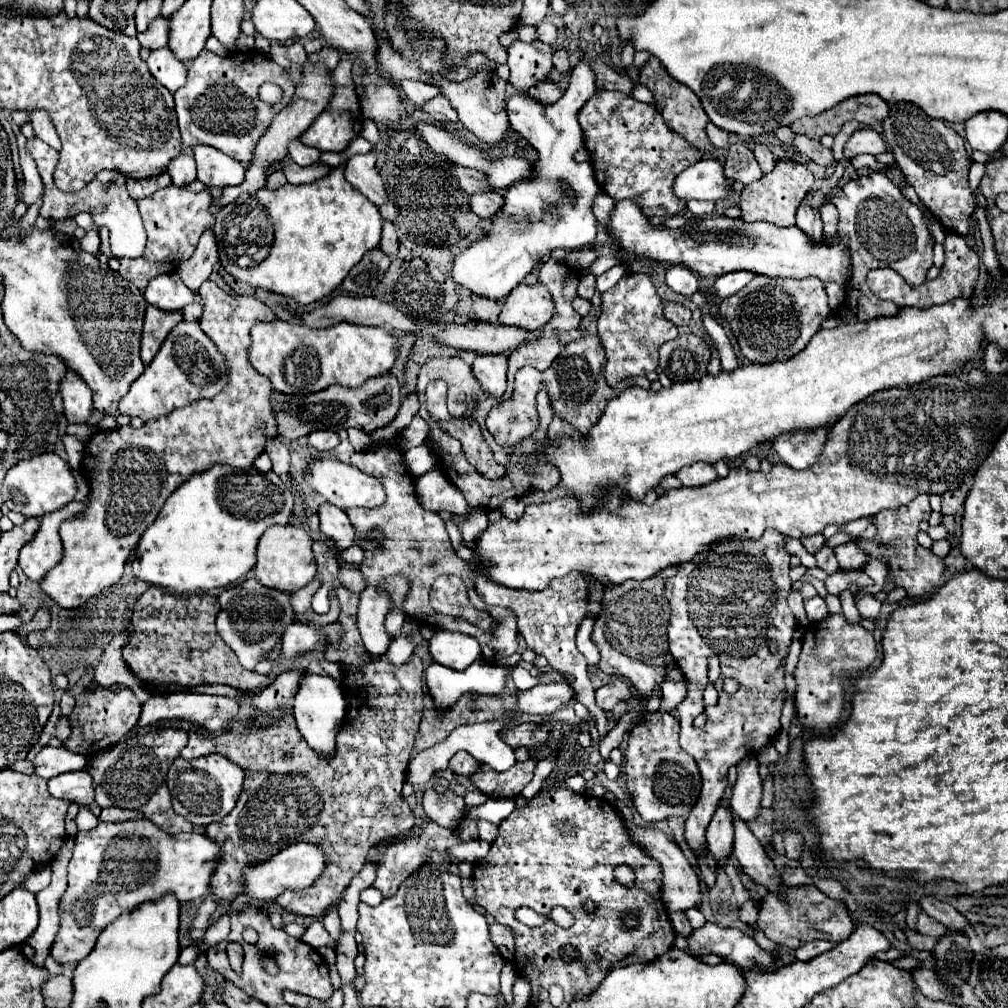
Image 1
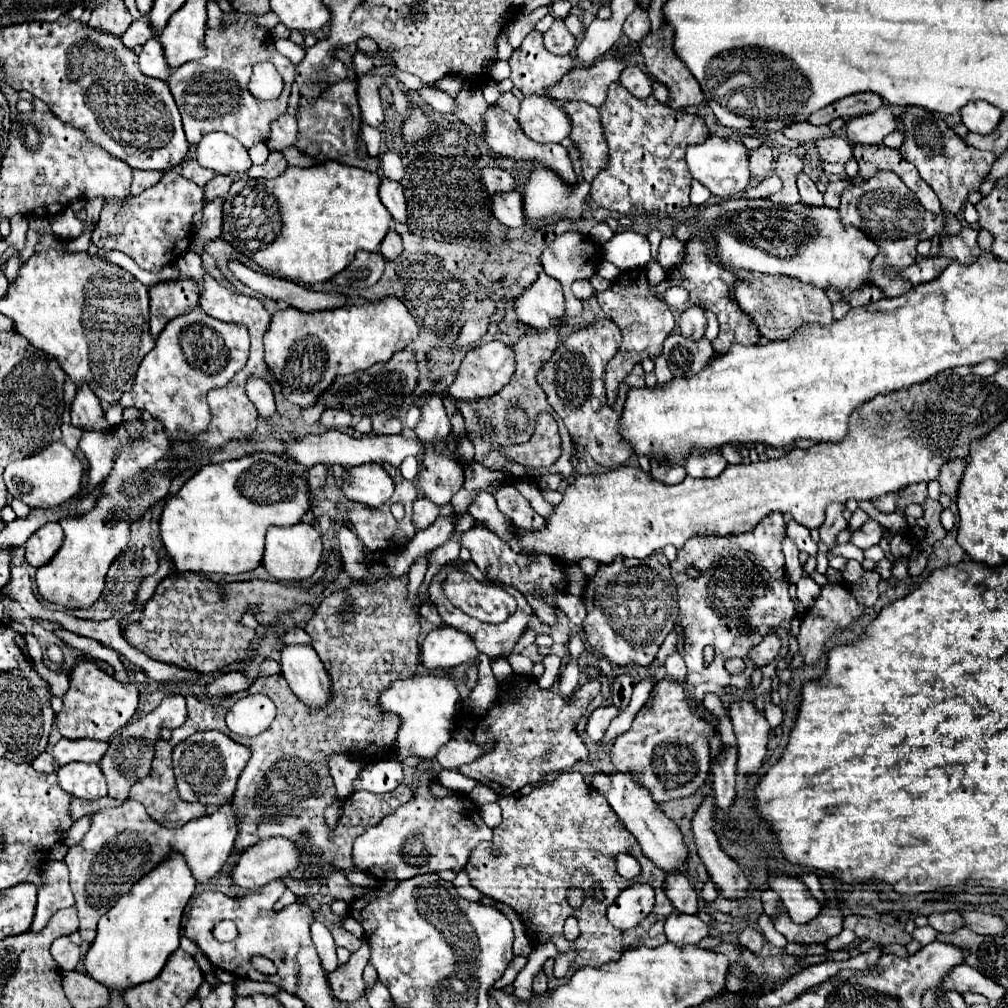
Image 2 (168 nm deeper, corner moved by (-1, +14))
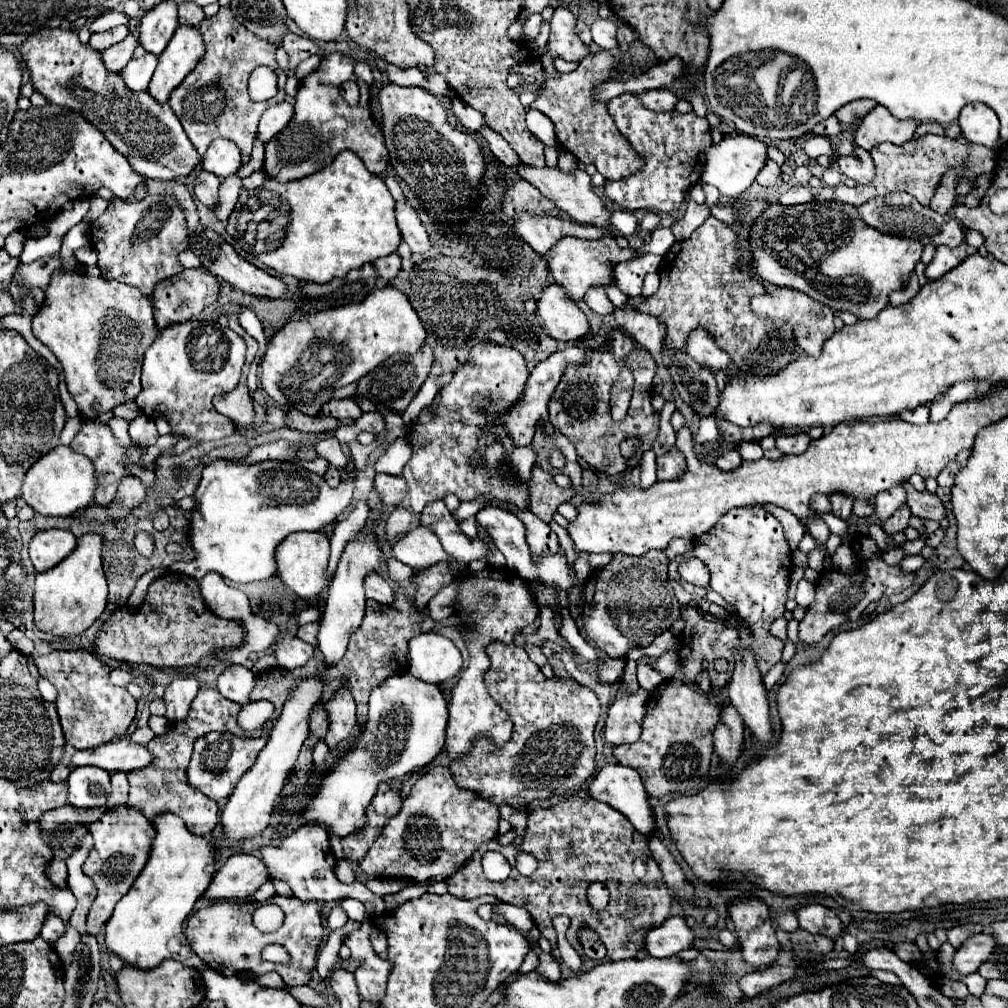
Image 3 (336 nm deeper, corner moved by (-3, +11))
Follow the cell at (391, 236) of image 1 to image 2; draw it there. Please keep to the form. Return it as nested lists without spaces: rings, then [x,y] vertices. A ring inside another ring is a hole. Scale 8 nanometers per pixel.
[[[391,229],[391,231],[387,233],[387,237],[383,239],[379,253],[381,253],[387,261],[393,261],[393,259],[397,259],[397,257],[403,253],[403,247],[401,247],[401,237],[399,237],[393,229]]]

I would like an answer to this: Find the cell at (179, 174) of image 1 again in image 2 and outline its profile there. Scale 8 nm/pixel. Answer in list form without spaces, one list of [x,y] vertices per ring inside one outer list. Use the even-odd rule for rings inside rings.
[[[195,159],[183,161],[183,165],[181,165],[181,175],[187,177],[189,181],[195,181],[195,185],[201,185],[201,187],[205,187],[207,181],[211,181],[211,179],[215,177],[215,173],[213,173],[211,169],[201,167]]]

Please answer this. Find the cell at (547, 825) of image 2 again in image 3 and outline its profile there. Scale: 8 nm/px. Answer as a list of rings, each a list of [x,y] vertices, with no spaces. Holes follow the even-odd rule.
[[[581,788],[581,790],[577,790],[577,792],[573,794],[573,796],[569,796],[569,798],[565,798],[565,800],[561,800],[561,802],[557,802],[557,804],[555,804],[555,806],[551,806],[551,808],[535,808],[535,810],[531,810],[531,812],[527,814],[527,830],[525,830],[525,834],[523,834],[523,840],[521,840],[521,844],[513,844],[513,842],[511,842],[511,844],[507,844],[507,846],[503,846],[503,844],[499,844],[499,840],[497,840],[497,838],[493,838],[493,840],[489,840],[489,842],[485,842],[485,844],[481,844],[481,846],[479,846],[479,848],[477,848],[475,852],[473,852],[473,856],[471,856],[471,858],[469,858],[469,860],[467,860],[467,862],[463,864],[463,868],[461,868],[459,872],[455,872],[455,876],[449,876],[449,880],[447,880],[447,884],[449,884],[449,894],[455,894],[457,898],[467,898],[467,900],[469,900],[469,898],[477,898],[477,896],[483,896],[483,894],[491,894],[491,896],[497,896],[497,898],[499,898],[499,900],[503,900],[503,902],[509,902],[509,904],[515,904],[515,906],[521,906],[521,908],[525,908],[525,910],[527,910],[529,914],[531,914],[531,918],[533,918],[533,922],[535,922],[535,926],[539,928],[539,932],[541,932],[541,936],[545,936],[545,938],[547,938],[547,940],[551,942],[551,946],[553,946],[553,950],[555,950],[555,944],[557,944],[557,934],[555,934],[555,928],[553,928],[553,924],[551,924],[551,922],[553,922],[553,918],[555,918],[555,916],[559,916],[559,914],[567,914],[567,916],[571,918],[571,926],[569,926],[569,930],[567,930],[567,940],[569,940],[569,944],[571,944],[571,946],[573,946],[573,948],[575,948],[575,950],[579,952],[579,956],[581,956],[581,960],[583,960],[583,966],[581,966],[581,970],[579,970],[577,974],[581,974],[581,972],[587,972],[587,970],[591,970],[591,968],[593,968],[593,966],[597,964],[597,960],[591,960],[591,958],[587,958],[587,956],[585,956],[585,952],[583,952],[583,946],[581,946],[581,942],[579,942],[579,938],[577,938],[577,932],[579,932],[579,930],[585,930],[585,928],[587,928],[587,930],[593,930],[593,932],[597,932],[597,934],[599,934],[599,938],[601,938],[601,942],[603,942],[603,944],[605,944],[605,948],[607,948],[607,956],[605,956],[605,962],[615,962],[615,960],[623,960],[623,958],[635,958],[635,956],[637,956],[637,954],[639,954],[639,952],[641,952],[641,950],[645,948],[645,940],[643,940],[643,938],[645,938],[645,934],[647,934],[647,932],[649,932],[651,928],[657,928],[657,926],[661,926],[661,924],[663,924],[663,922],[667,920],[667,916],[669,916],[669,912],[671,912],[671,906],[673,906],[673,896],[671,896],[671,892],[667,890],[667,886],[663,884],[663,876],[661,876],[661,868],[659,868],[659,864],[657,864],[657,862],[653,860],[653,856],[651,856],[651,850],[649,850],[649,840],[647,840],[645,836],[641,836],[639,832],[635,832],[635,828],[633,828],[633,824],[631,824],[631,822],[629,822],[629,820],[627,820],[627,818],[623,816],[623,814],[619,814],[619,812],[617,812],[615,808],[611,808],[611,806],[607,806],[607,804],[603,804],[603,802],[599,802],[599,800],[595,800],[595,798],[591,798],[591,796],[587,796],[587,788]],[[487,850],[499,850],[499,852],[503,852],[503,856],[505,856],[505,858],[509,860],[509,864],[511,864],[511,874],[509,874],[509,878],[507,878],[507,880],[503,880],[503,882],[491,882],[491,880],[487,880],[487,878],[485,878],[485,874],[483,874],[483,870],[481,870],[481,854],[483,854],[483,852],[487,852]],[[523,850],[525,850],[525,852],[531,852],[531,854],[533,854],[533,856],[535,856],[535,858],[539,860],[539,868],[537,868],[537,872],[535,872],[533,876],[521,876],[521,874],[517,872],[517,868],[515,868],[515,856],[517,856],[517,852],[523,852]],[[637,858],[641,858],[641,860],[645,860],[645,862],[647,862],[647,882],[643,882],[643,880],[639,880],[639,878],[635,878],[635,874],[633,874],[633,862],[635,862]],[[571,872],[585,872],[585,876],[587,876],[587,878],[591,878],[591,880],[589,880],[589,882],[585,882],[585,884],[579,884],[579,882],[575,882],[573,878],[569,878],[569,876],[571,876]],[[567,874],[569,874],[569,876],[567,876]],[[595,880],[599,880],[599,882],[603,882],[603,884],[607,884],[607,888],[609,888],[609,894],[611,894],[611,898],[609,898],[609,904],[607,904],[607,908],[605,908],[605,910],[593,910],[593,908],[591,908],[591,904],[587,902],[587,888],[589,888],[589,884],[591,884],[591,882],[595,882]],[[637,882],[643,882],[645,886],[643,886],[643,888],[637,888],[637,886],[635,886]],[[641,894],[643,894],[643,896],[647,896],[647,904],[645,904],[645,906],[647,906],[647,924],[631,924],[631,908],[633,908],[633,906],[637,906],[637,904],[641,904],[641,900],[635,900],[635,898],[641,898]]]

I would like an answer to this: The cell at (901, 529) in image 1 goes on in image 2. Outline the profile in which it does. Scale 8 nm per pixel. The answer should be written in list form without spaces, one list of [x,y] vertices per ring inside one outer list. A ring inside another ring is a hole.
[[[913,483],[913,485],[907,485],[899,491],[899,503],[897,503],[897,509],[903,511],[905,505],[909,503],[923,503],[927,499],[927,483]]]

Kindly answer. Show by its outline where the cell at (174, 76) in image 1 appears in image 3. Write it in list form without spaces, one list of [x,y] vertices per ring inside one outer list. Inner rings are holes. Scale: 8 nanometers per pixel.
[[[145,54],[143,58],[133,58],[121,70],[121,76],[131,90],[147,90],[155,68],[157,68],[157,56],[155,54]]]

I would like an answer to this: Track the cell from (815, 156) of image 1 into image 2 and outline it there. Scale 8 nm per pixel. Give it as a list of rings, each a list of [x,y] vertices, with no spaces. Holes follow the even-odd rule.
[[[839,135],[829,137],[829,139],[819,139],[817,151],[819,151],[821,159],[827,163],[847,163],[849,159],[853,159],[851,143]]]

